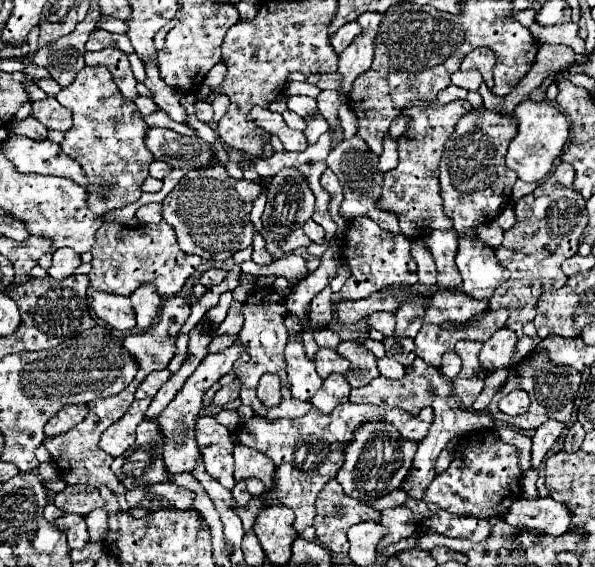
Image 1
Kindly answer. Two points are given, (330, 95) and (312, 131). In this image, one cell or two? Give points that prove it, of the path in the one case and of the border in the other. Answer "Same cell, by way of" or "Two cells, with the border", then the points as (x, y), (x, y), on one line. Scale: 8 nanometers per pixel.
Two cells, with the border (318, 111), (321, 112), (321, 114), (325, 117), (325, 120), (327, 120), (327, 122), (330, 124), (331, 131)

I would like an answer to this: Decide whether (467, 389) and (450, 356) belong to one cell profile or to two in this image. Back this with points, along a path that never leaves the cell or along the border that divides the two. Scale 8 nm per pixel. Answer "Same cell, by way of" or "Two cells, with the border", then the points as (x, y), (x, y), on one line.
Two cells, with the border (450, 381), (453, 378), (455, 378), (457, 374), (459, 374), (462, 368), (461, 357), (457, 354), (457, 352), (455, 352), (454, 349)

